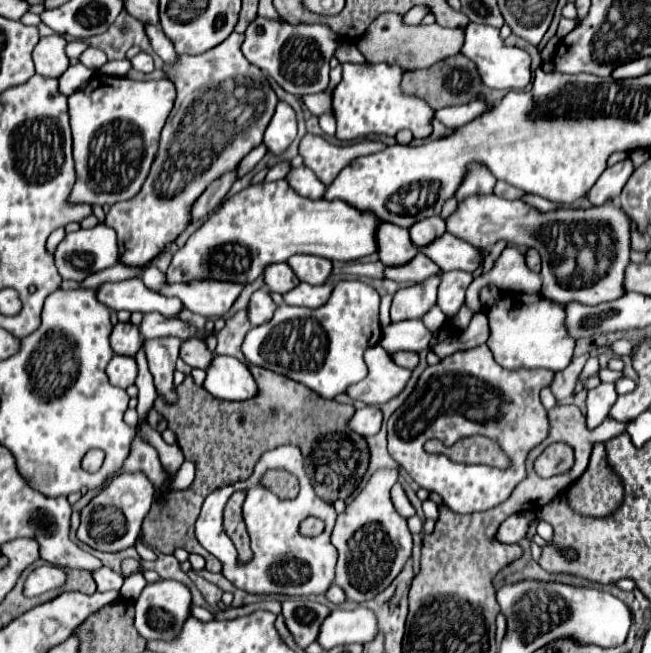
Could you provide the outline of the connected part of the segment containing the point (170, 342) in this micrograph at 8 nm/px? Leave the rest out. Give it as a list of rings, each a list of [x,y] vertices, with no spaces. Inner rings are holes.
[[[155,338],[145,342],[145,354],[149,360],[149,370],[155,378],[157,394],[167,402],[177,402],[177,390],[173,384],[175,362],[179,358],[181,342],[177,338]]]

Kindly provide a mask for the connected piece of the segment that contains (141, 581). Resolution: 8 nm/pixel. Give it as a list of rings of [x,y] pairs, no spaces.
[[[142,573],[134,574],[124,580],[120,595],[126,600],[135,600],[146,584],[147,582]]]

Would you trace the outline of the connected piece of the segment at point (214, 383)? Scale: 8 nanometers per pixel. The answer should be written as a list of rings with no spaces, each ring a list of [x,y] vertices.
[[[215,356],[207,366],[203,388],[219,400],[247,400],[257,394],[249,368],[231,356]]]

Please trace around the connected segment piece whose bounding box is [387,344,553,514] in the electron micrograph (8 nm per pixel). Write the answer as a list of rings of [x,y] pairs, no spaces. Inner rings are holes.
[[[487,344],[471,350],[457,350],[455,354],[441,358],[439,364],[427,366],[409,398],[391,414],[387,422],[389,454],[421,488],[437,492],[445,504],[459,514],[471,514],[499,506],[527,476],[527,454],[547,438],[549,422],[539,400],[539,392],[541,388],[549,386],[551,380],[553,372],[545,368],[501,368]],[[473,434],[495,438],[509,454],[513,466],[507,470],[491,466],[459,466],[443,454],[435,456],[423,450],[423,444],[431,438],[441,438],[445,446],[453,446],[459,438]]]

